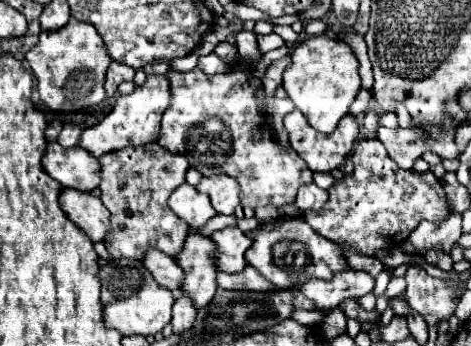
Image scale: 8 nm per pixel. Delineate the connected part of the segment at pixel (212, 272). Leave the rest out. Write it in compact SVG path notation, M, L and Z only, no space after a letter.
M188 233L184 249L176 257L176 261L186 273L182 289L188 291L198 309L208 305L218 289L216 283L218 265L214 265L214 241L200 233Z

